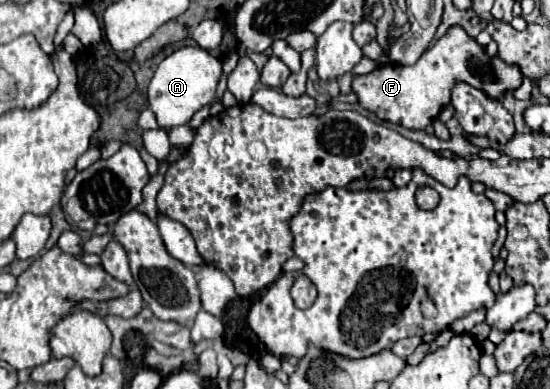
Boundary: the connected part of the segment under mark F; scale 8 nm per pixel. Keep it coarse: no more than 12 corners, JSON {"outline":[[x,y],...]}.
{"outline":[[452,26],[414,66],[354,76],[358,104],[424,130],[456,82],[498,98],[522,72]]}

